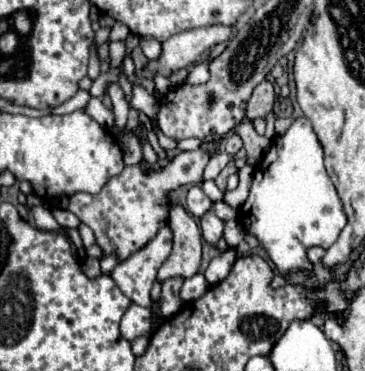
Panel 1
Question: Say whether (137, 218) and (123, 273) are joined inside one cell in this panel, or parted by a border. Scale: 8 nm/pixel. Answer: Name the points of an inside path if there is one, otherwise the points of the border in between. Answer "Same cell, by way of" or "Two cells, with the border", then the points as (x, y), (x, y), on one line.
Two cells, with the border (118, 263), (127, 260), (132, 254), (144, 248), (164, 226), (168, 225)

